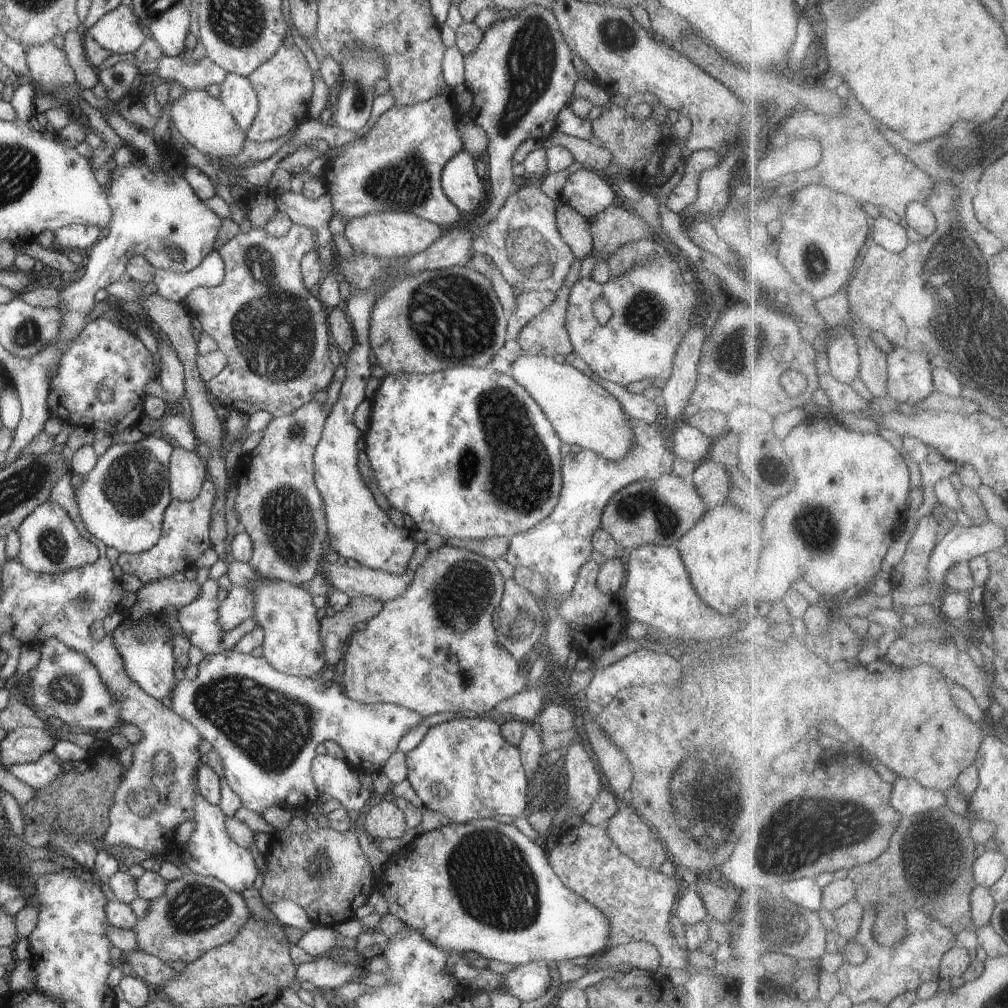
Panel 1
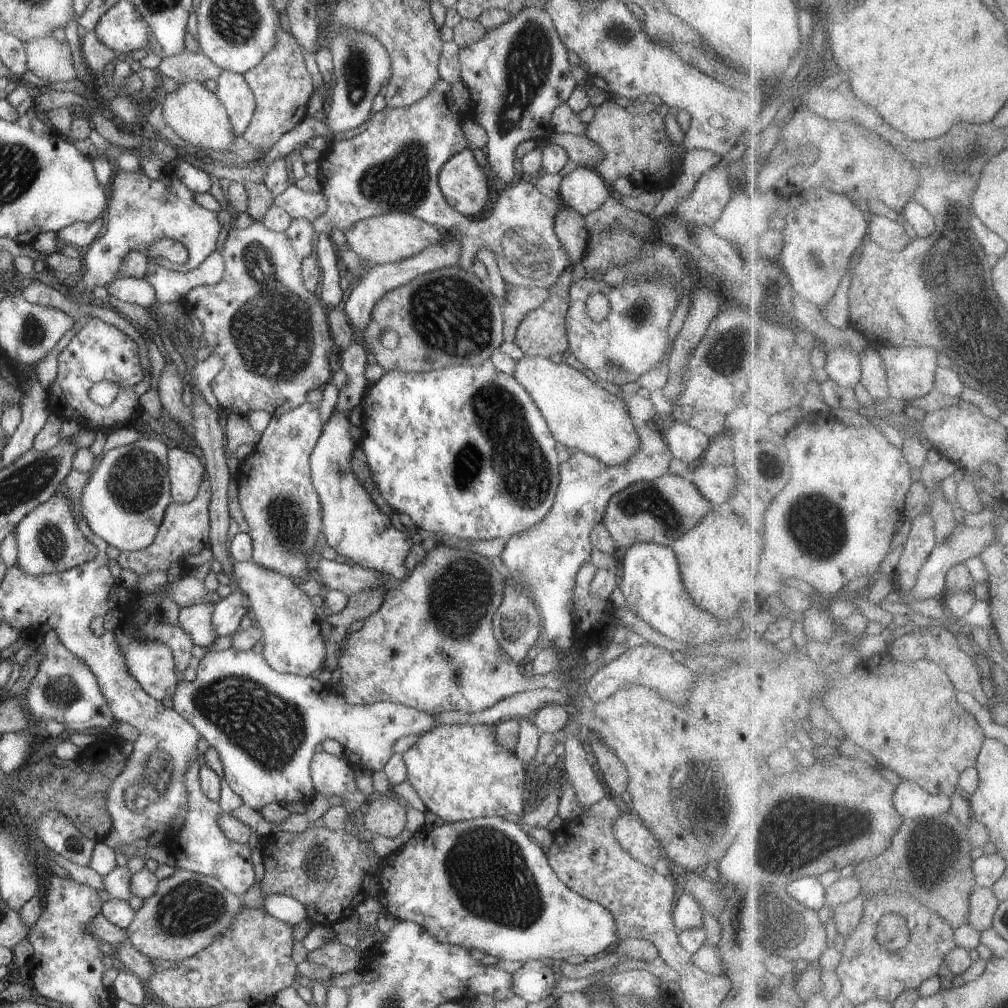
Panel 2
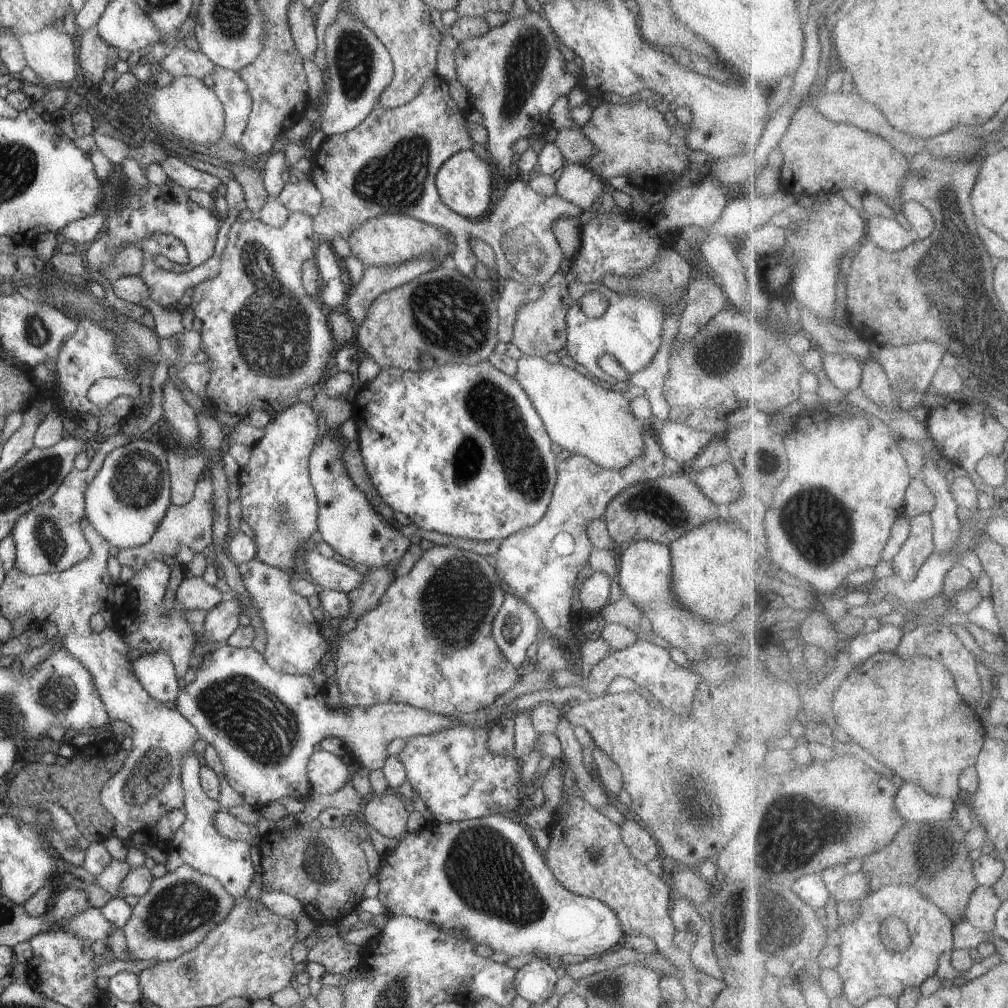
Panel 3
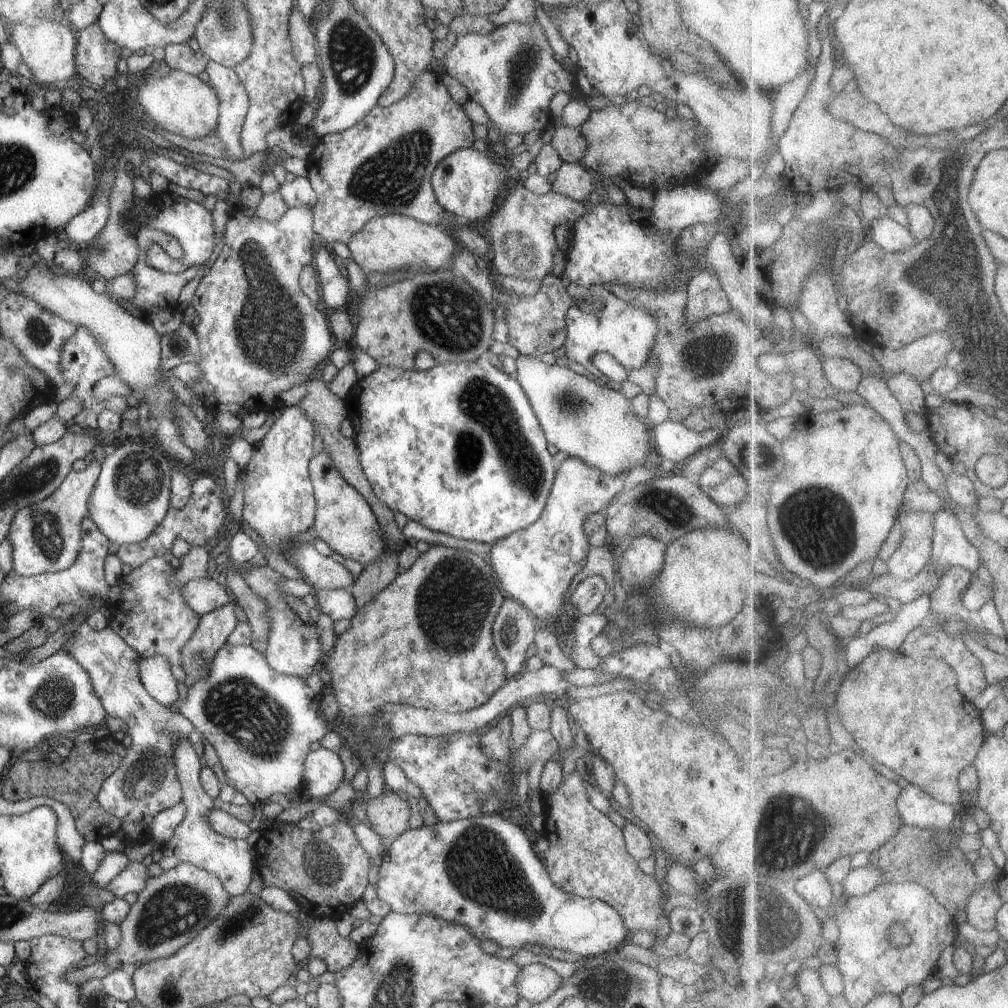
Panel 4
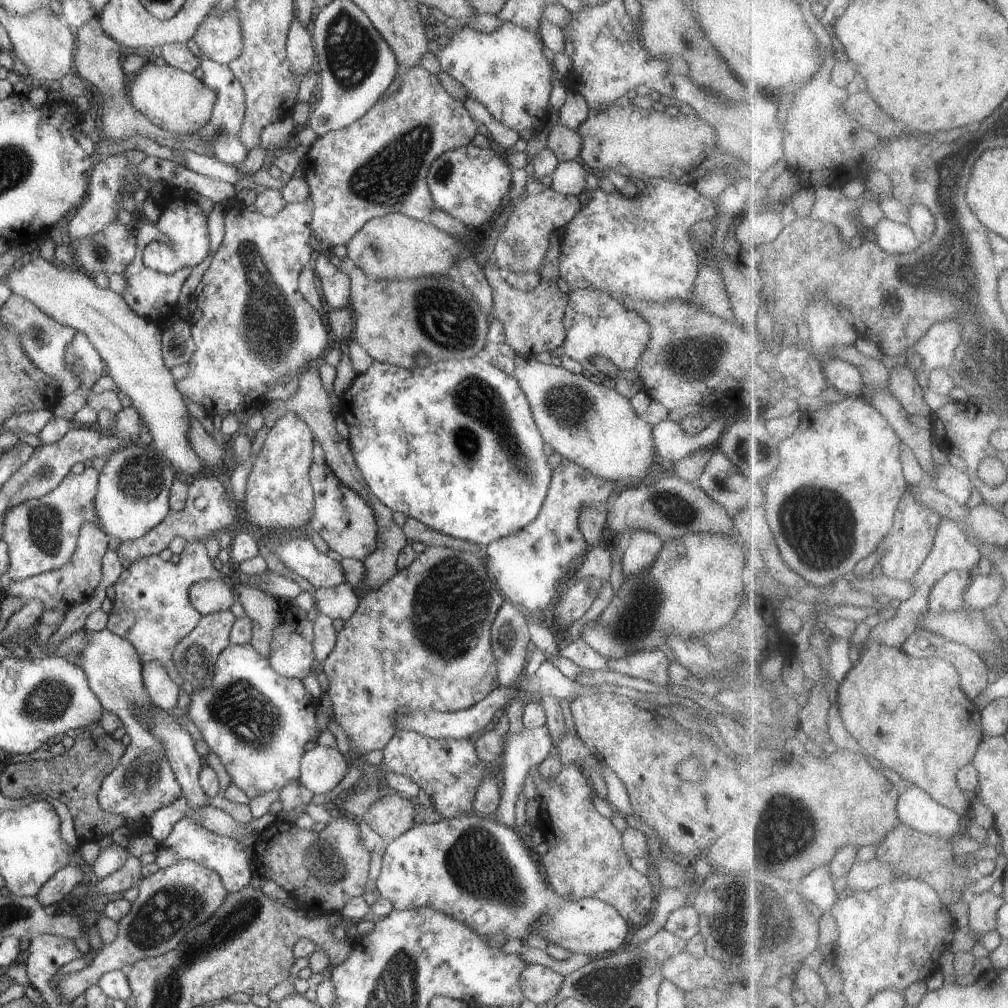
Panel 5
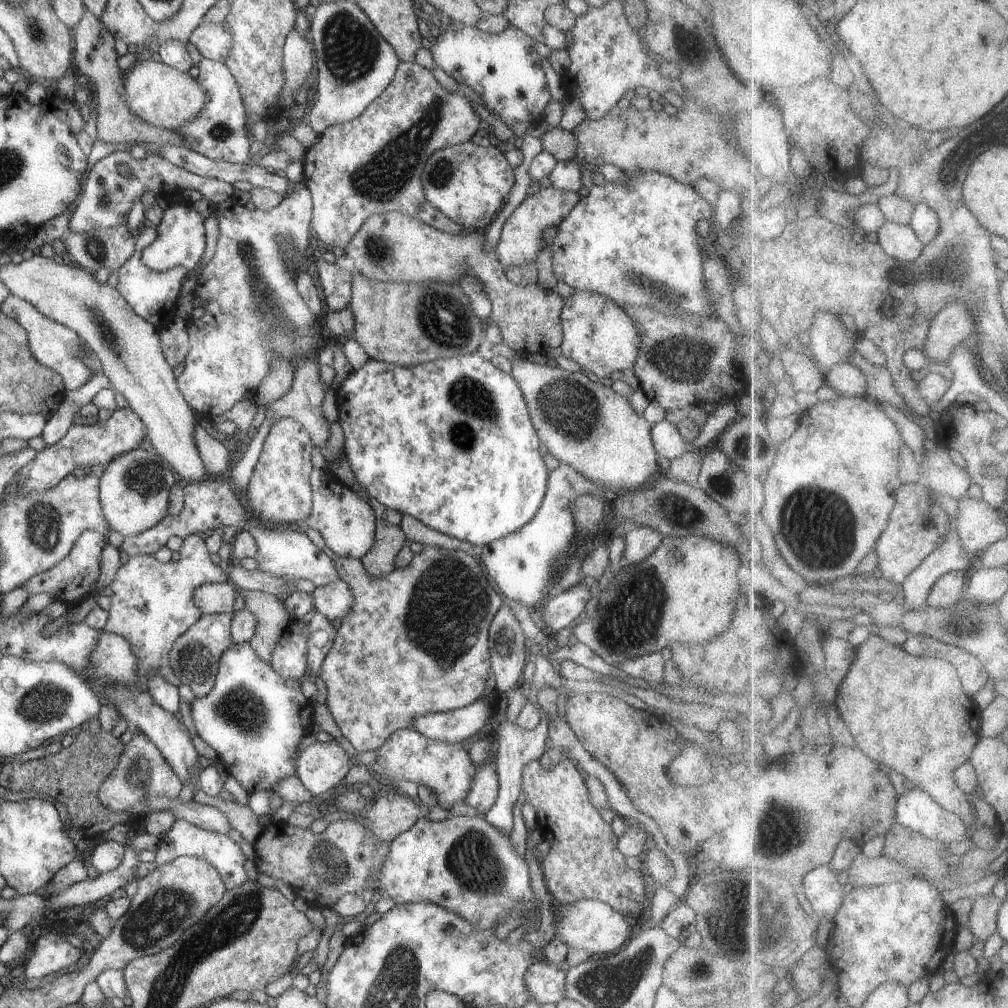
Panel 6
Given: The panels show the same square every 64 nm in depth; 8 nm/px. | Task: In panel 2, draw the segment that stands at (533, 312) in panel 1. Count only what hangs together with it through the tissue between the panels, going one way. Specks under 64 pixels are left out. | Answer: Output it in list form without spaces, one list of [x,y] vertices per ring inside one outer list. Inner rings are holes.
[[[508,285],[508,294],[506,302],[501,302],[500,308],[504,314],[504,341],[510,342],[515,340],[516,329],[524,316],[544,304],[550,296],[549,291],[541,288],[516,288]]]

